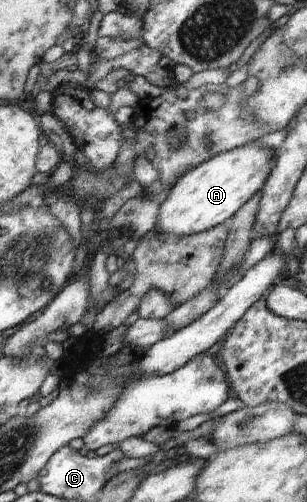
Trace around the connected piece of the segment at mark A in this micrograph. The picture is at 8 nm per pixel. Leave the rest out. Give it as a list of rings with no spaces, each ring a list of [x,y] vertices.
[[[250,142],[232,150],[215,154],[208,160],[198,164],[198,166],[187,170],[177,178],[177,181],[168,190],[164,200],[159,202],[159,215],[155,222],[155,230],[171,235],[189,235],[208,230],[229,219],[240,206],[261,190],[273,167],[273,150],[275,156],[276,149],[267,146],[261,147]]]

